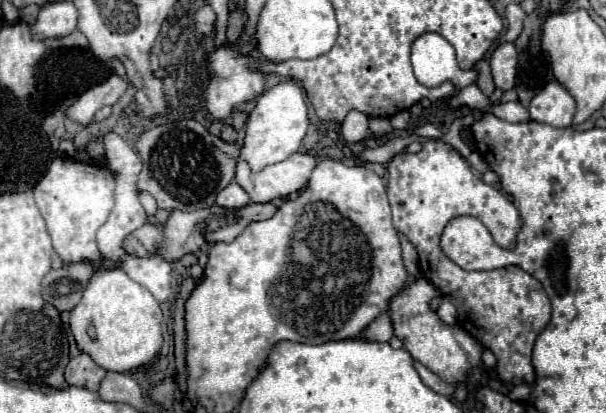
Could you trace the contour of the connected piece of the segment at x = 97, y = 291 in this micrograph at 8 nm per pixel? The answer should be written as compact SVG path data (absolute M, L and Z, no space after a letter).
M122 269L98 271L90 279L80 303L70 311L70 329L78 349L88 353L106 371L148 367L164 343L160 303Z

